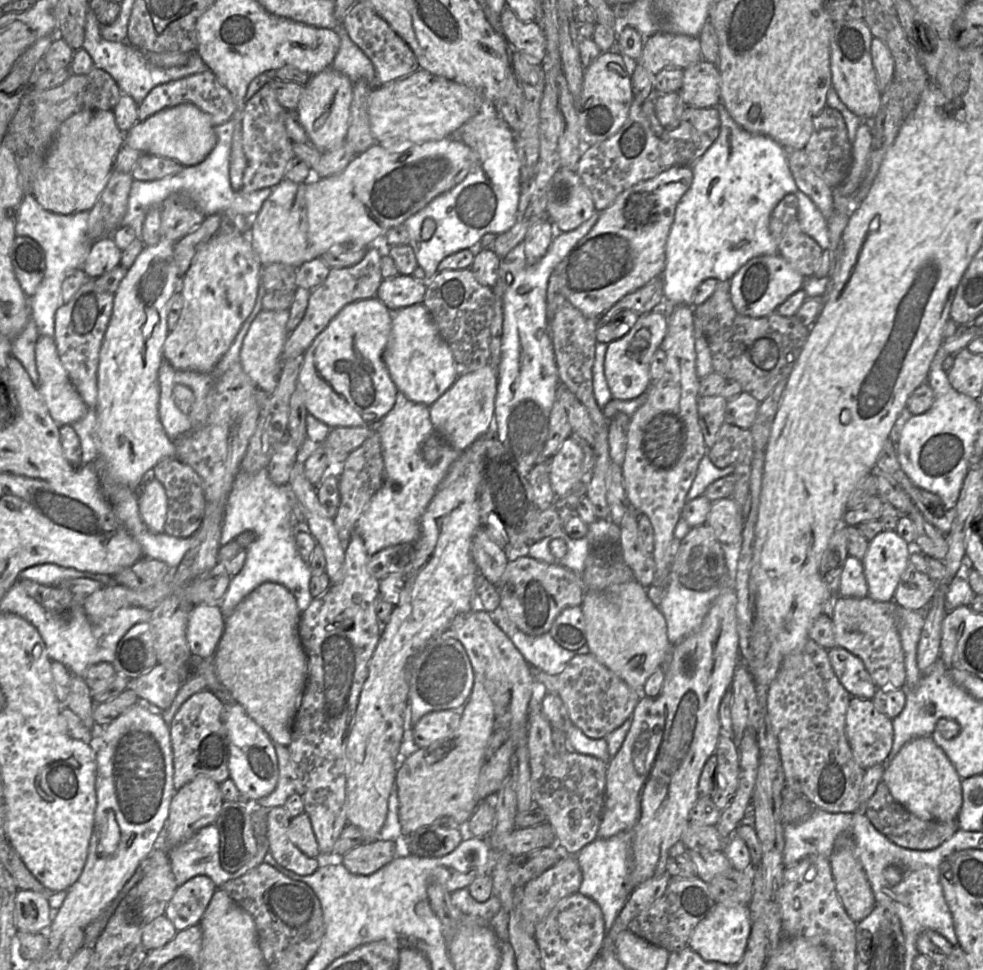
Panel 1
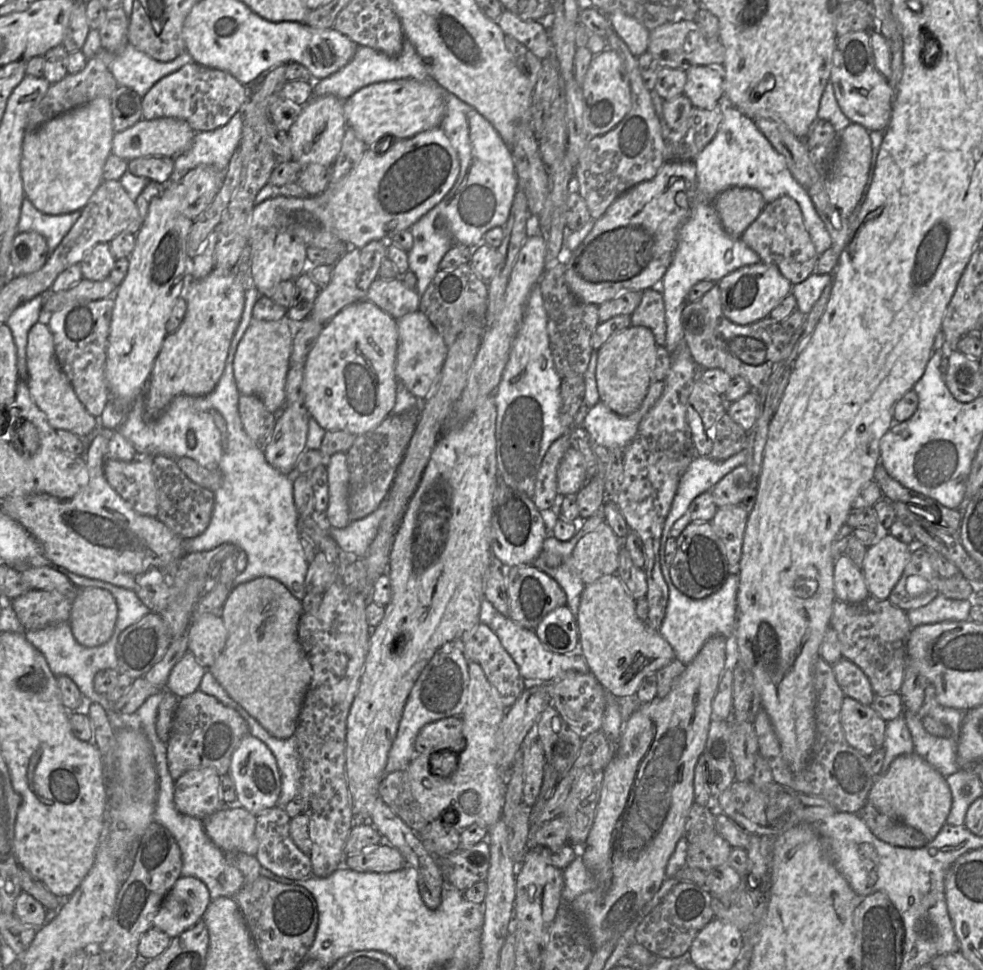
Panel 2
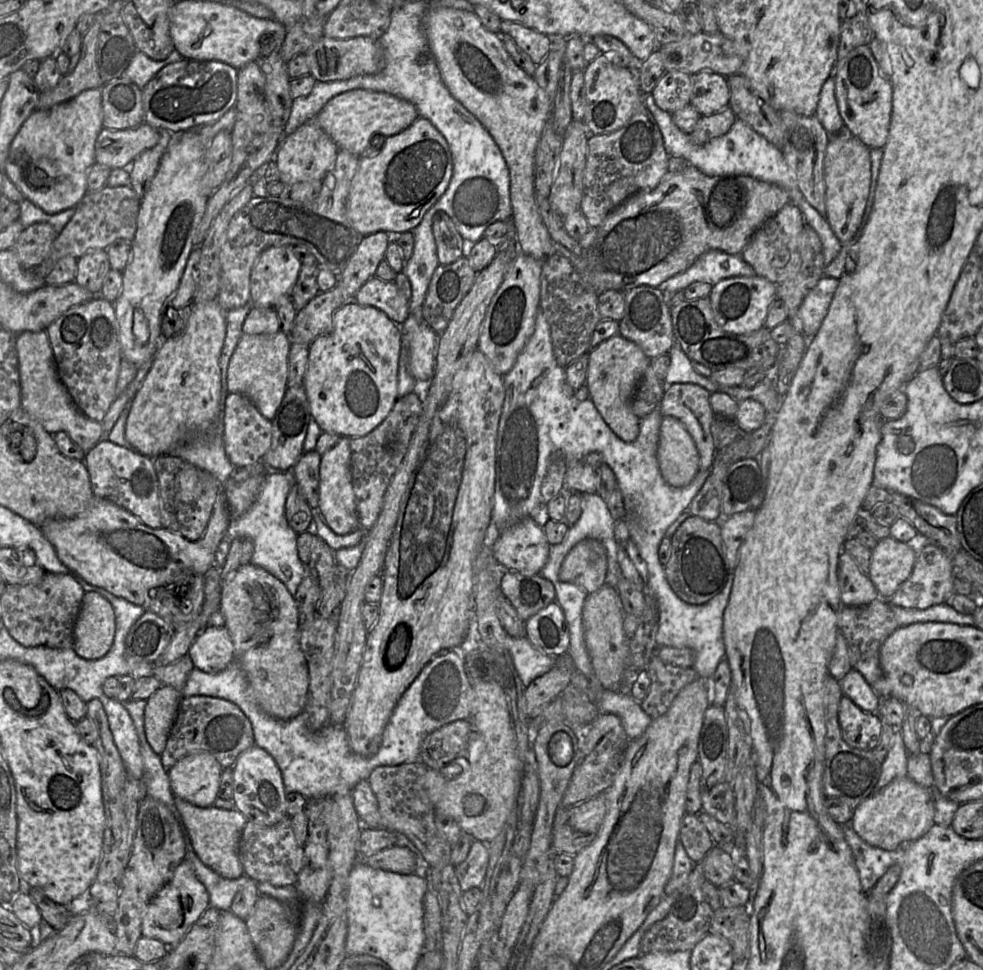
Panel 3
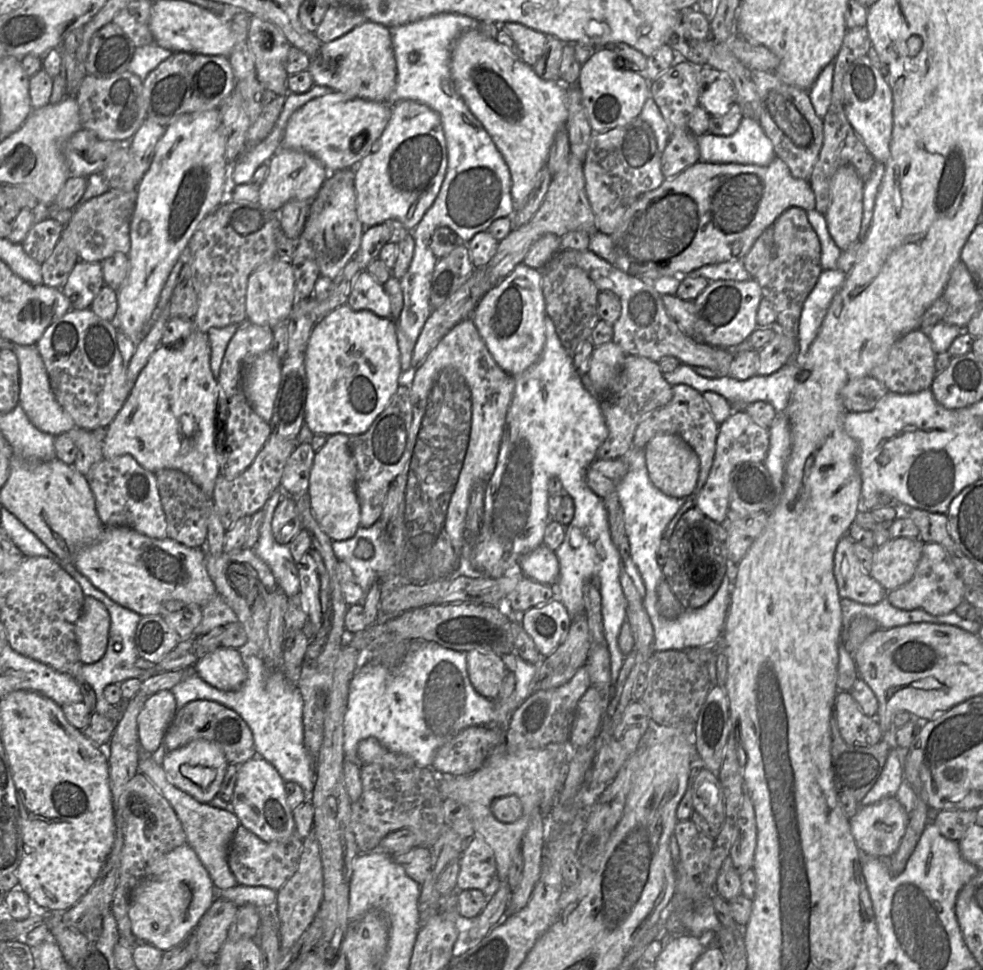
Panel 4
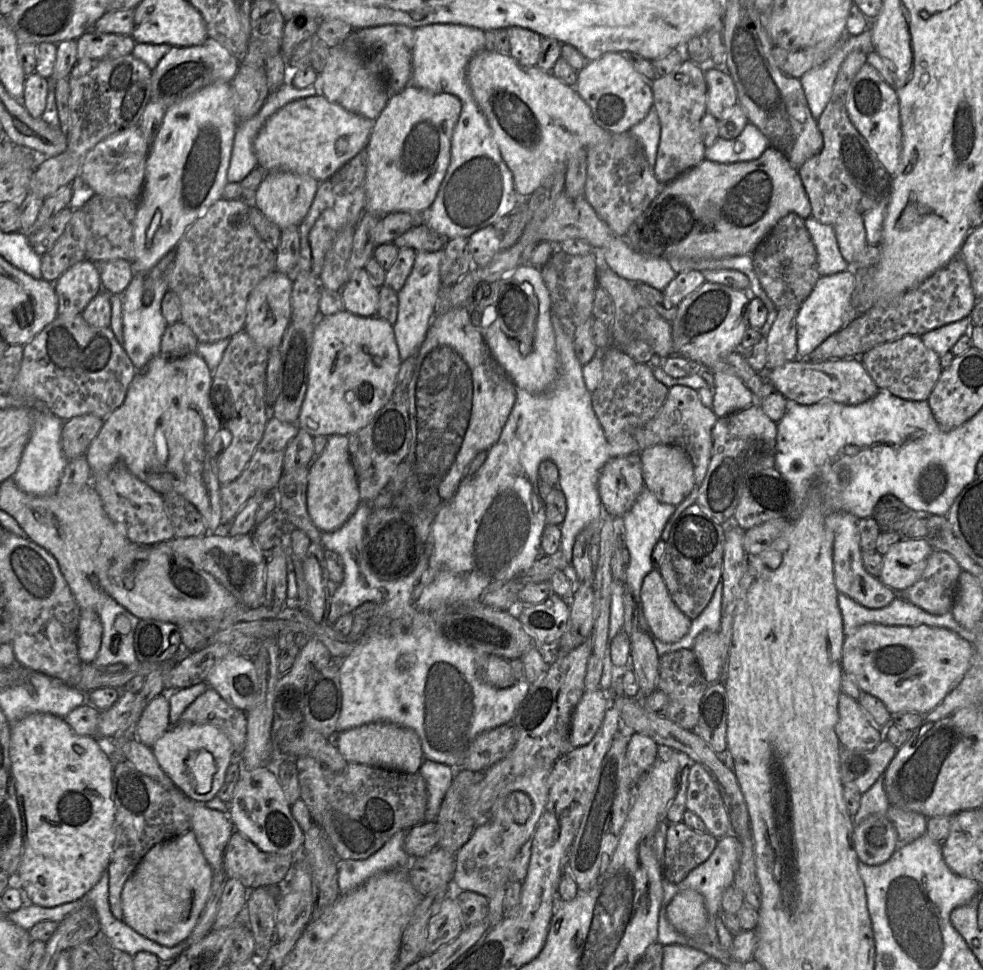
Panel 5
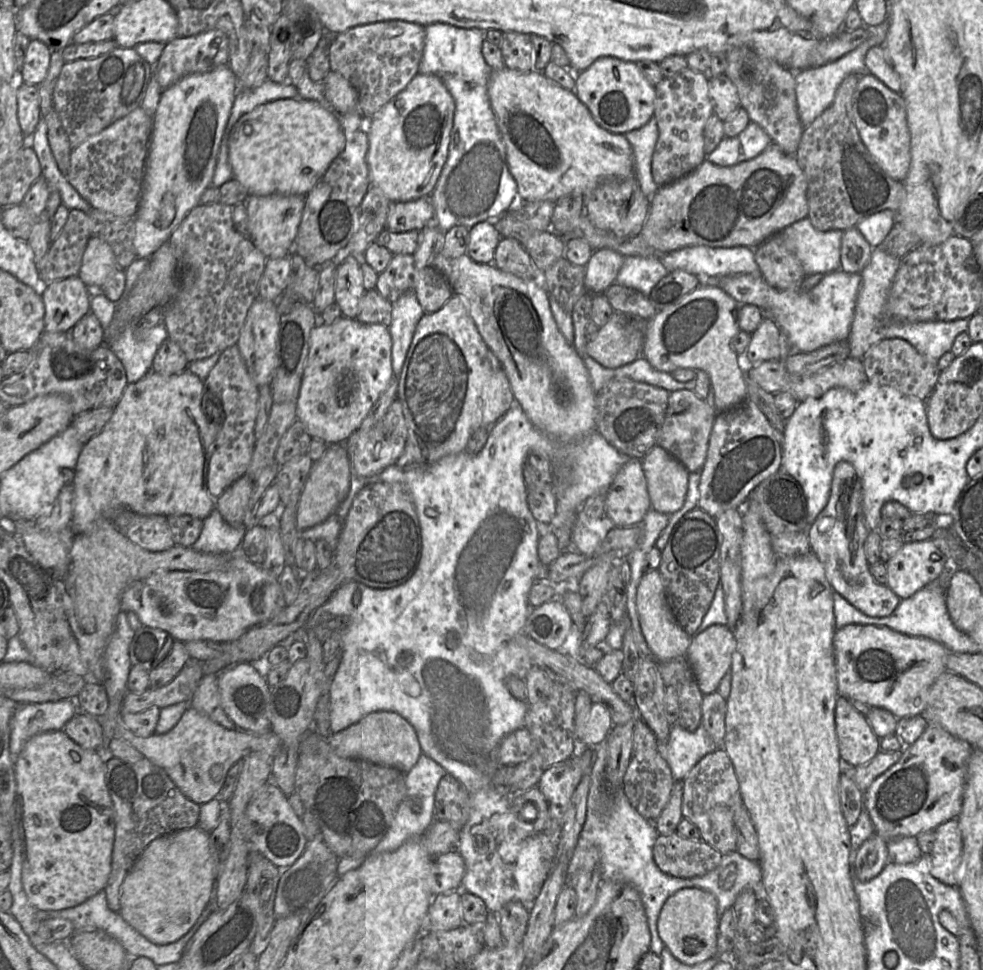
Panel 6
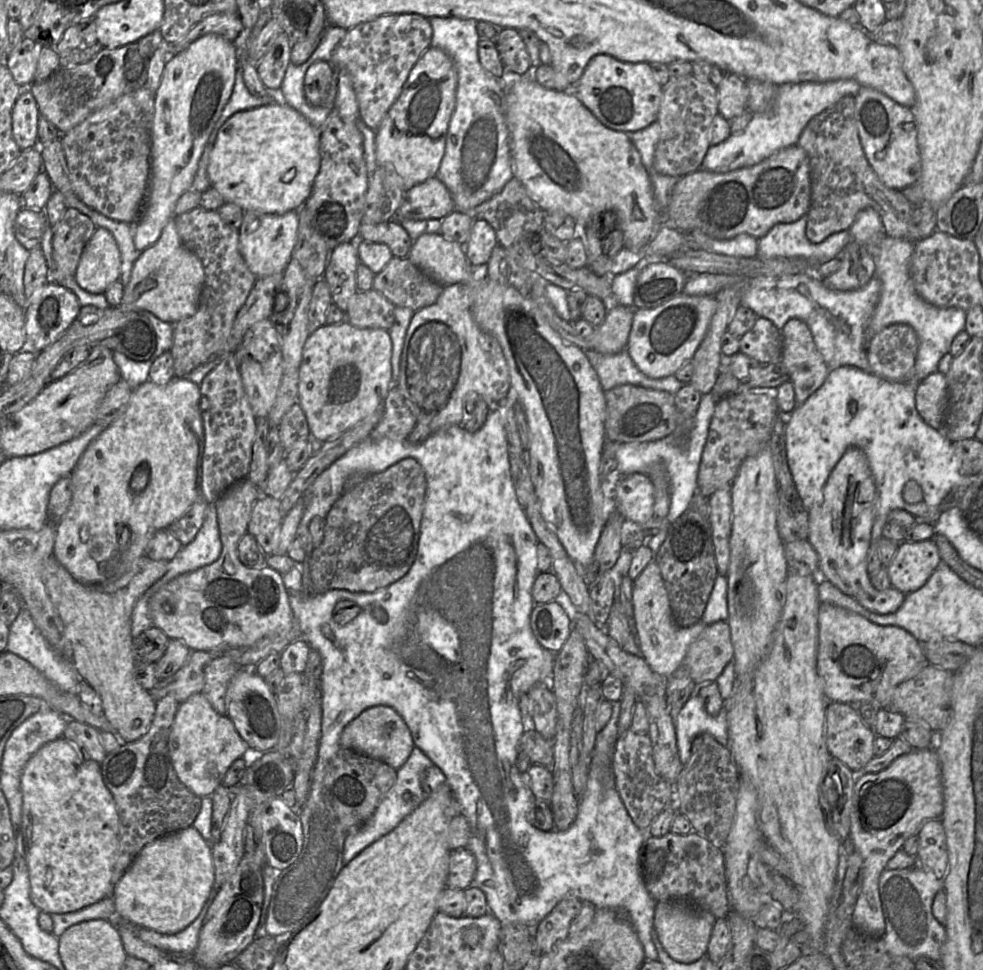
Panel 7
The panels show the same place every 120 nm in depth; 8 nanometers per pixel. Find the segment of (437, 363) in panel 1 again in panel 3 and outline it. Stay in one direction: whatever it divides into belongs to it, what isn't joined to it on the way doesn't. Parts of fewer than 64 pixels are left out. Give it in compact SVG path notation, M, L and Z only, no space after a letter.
M423 320L412 334L407 334L409 343L408 368L416 382L430 382L433 378L439 336Z

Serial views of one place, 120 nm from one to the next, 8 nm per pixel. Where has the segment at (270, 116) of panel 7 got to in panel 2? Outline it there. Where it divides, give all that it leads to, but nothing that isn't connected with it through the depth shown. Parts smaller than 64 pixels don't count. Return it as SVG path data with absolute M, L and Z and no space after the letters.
M410 78L368 85L344 101L347 127L352 128L365 145L371 148L384 136L402 140L440 127L445 114L442 89L433 80L421 82Z

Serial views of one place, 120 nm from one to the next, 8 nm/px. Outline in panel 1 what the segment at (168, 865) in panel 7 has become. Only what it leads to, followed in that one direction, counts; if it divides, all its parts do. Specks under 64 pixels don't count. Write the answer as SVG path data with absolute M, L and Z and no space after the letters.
M195 876L177 886L164 915L173 923L177 931L197 925L216 889L209 877Z

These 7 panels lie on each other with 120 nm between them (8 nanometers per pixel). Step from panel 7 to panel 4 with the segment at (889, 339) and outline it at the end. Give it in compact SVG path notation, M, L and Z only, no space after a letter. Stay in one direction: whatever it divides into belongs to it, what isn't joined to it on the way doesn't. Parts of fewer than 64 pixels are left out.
M914 330L898 339L889 350L886 360L874 367L870 375L880 381L890 392L912 394L931 387L937 371L934 351L928 330Z

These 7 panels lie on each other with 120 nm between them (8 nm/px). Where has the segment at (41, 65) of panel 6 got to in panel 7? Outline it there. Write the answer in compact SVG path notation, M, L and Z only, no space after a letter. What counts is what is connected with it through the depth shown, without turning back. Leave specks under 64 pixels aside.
M24 37L21 43L7 56L5 66L15 82L23 89L35 81L35 72L40 54L40 46Z

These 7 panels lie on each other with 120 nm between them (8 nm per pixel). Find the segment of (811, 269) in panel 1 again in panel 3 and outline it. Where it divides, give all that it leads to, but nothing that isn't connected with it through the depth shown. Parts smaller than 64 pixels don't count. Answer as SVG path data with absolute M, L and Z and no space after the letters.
M787 203L761 225L740 255L753 267L755 275L764 277L773 283L788 280L794 277L801 267L799 236L803 231L803 226L802 211L793 203Z

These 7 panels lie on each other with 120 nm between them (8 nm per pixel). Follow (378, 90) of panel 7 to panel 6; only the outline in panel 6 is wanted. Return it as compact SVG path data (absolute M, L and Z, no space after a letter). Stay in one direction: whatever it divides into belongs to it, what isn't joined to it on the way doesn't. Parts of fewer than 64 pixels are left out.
M402 20L360 25L335 35L328 46L331 71L345 77L357 90L359 111L371 120L419 73L425 27Z

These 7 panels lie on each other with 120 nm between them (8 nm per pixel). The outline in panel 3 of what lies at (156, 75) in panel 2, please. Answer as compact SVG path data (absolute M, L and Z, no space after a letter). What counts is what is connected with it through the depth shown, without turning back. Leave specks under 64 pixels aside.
M175 49L166 59L160 61L153 60L143 52L136 50L123 77L131 80L142 90L163 67L182 59L184 59L183 56Z

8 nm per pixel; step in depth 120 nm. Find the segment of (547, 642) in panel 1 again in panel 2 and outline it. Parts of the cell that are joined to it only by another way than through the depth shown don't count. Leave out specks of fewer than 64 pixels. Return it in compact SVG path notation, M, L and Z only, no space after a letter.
M497 610L489 627L496 633L504 649L517 664L520 674L525 679L526 688L539 683L552 682L564 674L589 673L587 661L581 652L567 654L551 652L541 643L534 630L518 625Z

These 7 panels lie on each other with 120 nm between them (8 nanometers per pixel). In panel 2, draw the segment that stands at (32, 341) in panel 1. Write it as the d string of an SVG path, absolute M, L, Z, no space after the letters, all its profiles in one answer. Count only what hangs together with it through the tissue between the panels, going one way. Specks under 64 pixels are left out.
M40 294L17 307L6 322L11 330L16 347L17 369L20 380L27 381L28 379L26 364L28 333L31 327L40 321L42 305L47 294Z

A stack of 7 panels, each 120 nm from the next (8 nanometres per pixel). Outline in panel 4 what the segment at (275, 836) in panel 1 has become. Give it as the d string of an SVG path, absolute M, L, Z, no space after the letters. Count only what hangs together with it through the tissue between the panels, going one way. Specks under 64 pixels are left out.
M239 825L229 844L228 865L237 884L263 886L277 892L296 871L302 843L302 839L296 834L284 840L265 842L244 826Z

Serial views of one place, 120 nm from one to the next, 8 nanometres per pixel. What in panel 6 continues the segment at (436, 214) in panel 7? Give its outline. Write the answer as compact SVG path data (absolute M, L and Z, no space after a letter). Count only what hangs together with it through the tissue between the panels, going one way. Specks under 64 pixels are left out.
M430 196L408 202L393 203L386 222L386 229L393 232L422 231L434 224L435 211Z

